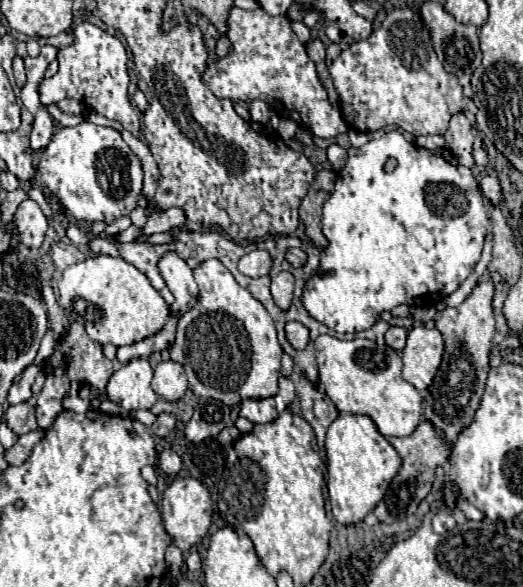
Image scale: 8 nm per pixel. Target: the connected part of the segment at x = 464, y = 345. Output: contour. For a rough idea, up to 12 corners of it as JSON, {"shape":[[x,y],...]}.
{"shape":[[492,279],[436,329],[444,357],[424,417],[448,447],[484,393],[496,335]]}

